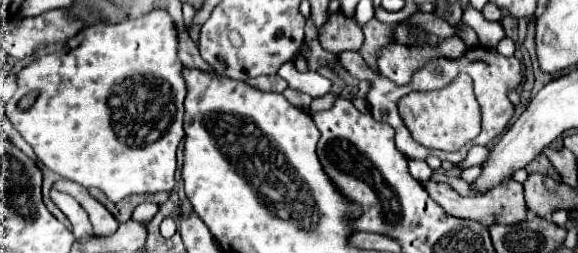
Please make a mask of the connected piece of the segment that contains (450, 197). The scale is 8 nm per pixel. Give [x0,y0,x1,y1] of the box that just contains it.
[420,179,528,225]

